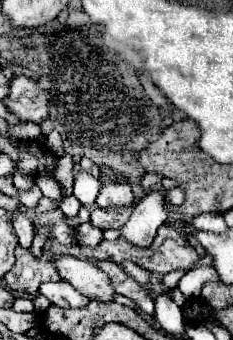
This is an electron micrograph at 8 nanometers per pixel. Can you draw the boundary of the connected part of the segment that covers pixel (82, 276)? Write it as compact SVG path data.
M66 253L56 255L54 265L56 265L60 279L70 283L74 289L78 289L88 299L112 301L114 289L110 287L110 279L106 277L106 273L100 273L98 267L78 257L70 257Z

